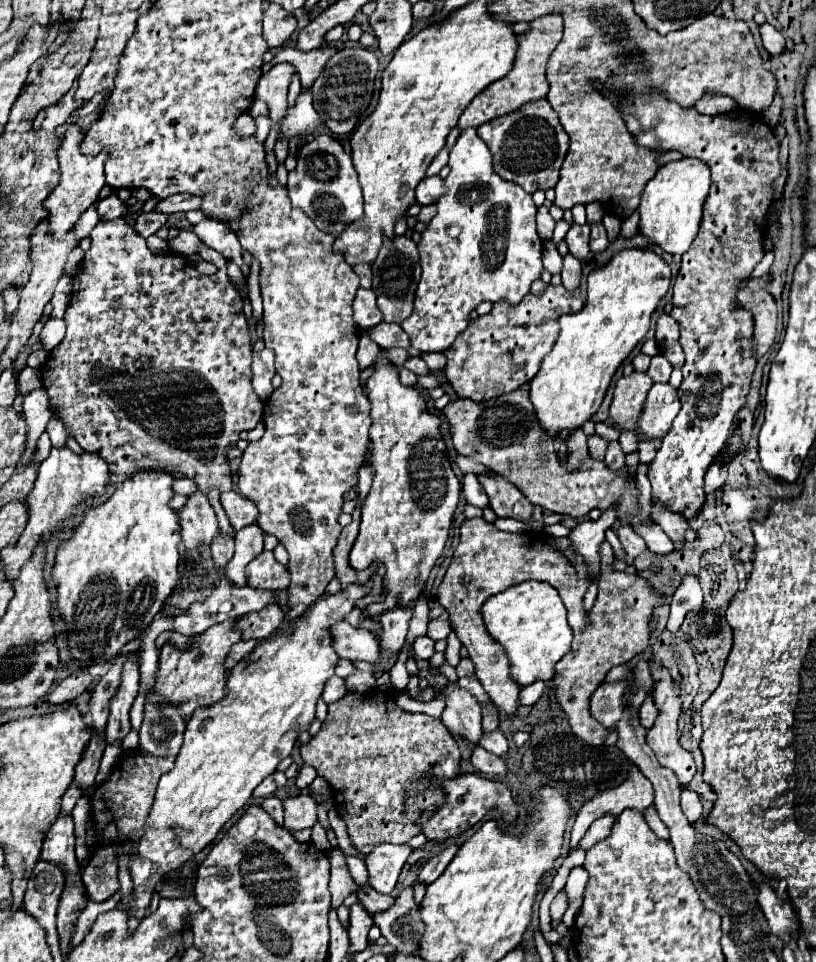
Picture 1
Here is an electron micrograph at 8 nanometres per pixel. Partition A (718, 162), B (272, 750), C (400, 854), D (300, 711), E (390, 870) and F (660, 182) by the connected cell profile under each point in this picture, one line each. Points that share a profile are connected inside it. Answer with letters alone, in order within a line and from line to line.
A
B D
C E
F

